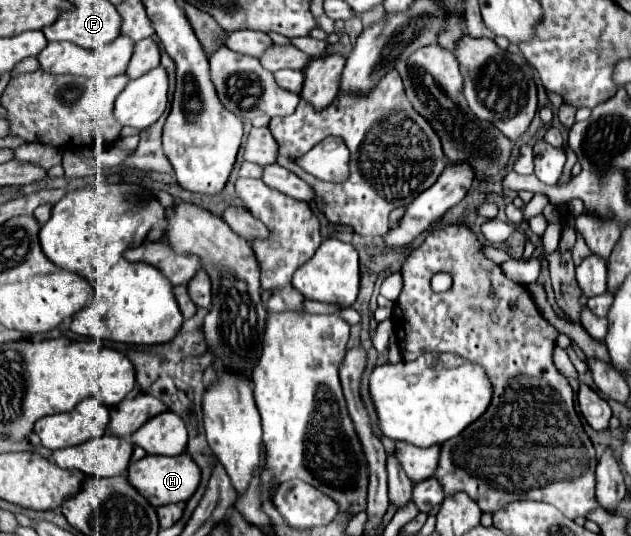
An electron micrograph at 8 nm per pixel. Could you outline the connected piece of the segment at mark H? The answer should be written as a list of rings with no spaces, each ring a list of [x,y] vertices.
[[[182,452],[178,456],[144,456],[142,460],[130,464],[128,482],[138,492],[142,492],[142,496],[148,496],[148,500],[152,500],[152,506],[186,502],[200,484],[200,468],[192,456],[188,456],[188,452]]]

